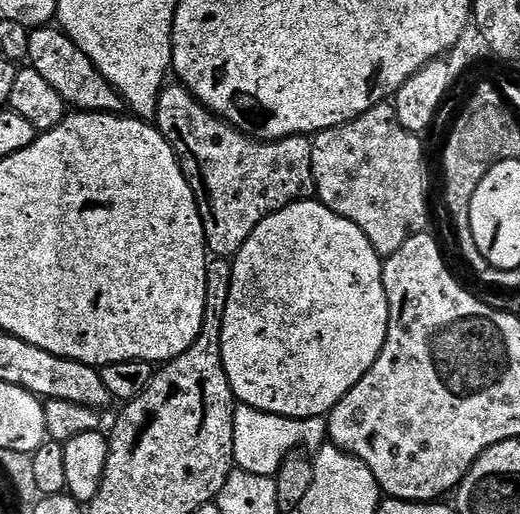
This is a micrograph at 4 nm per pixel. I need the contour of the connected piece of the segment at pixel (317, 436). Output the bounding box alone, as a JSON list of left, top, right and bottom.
[233,404,328,478]

